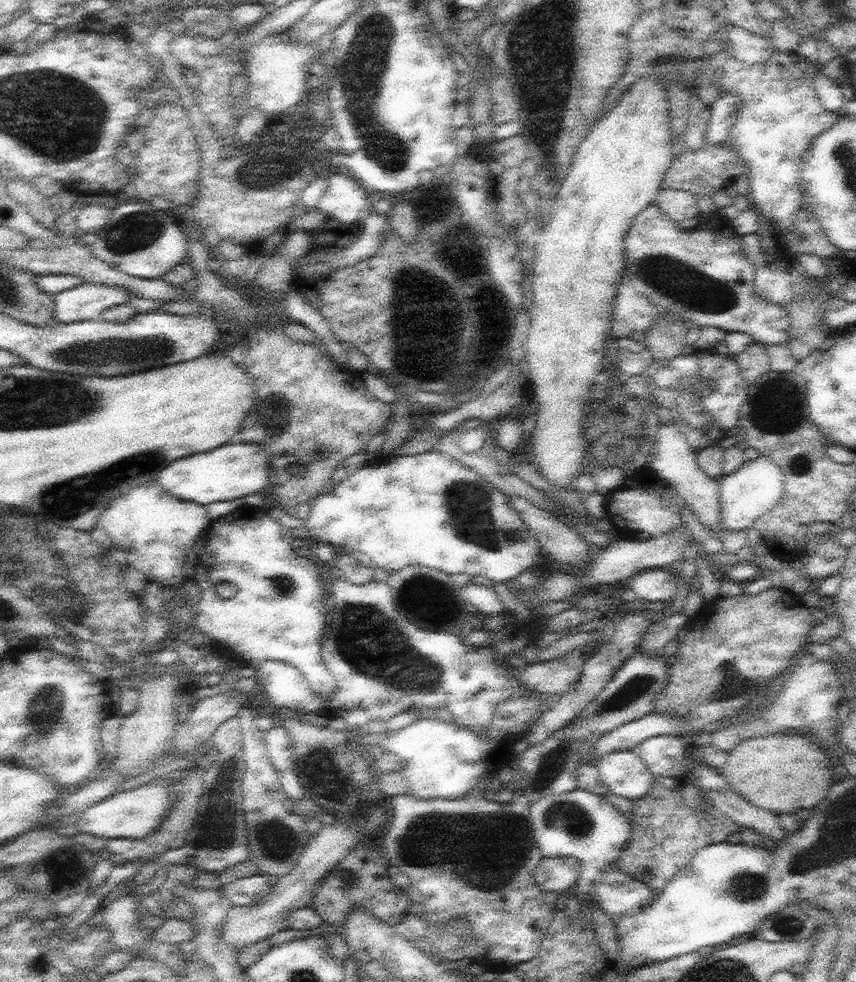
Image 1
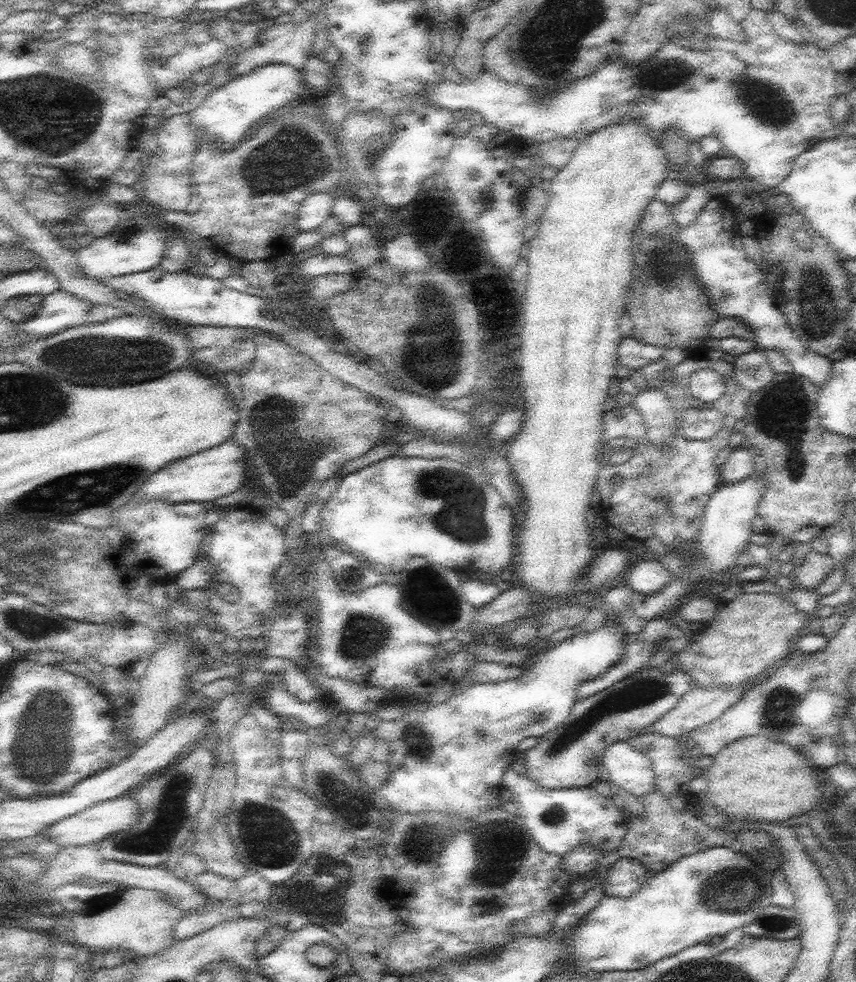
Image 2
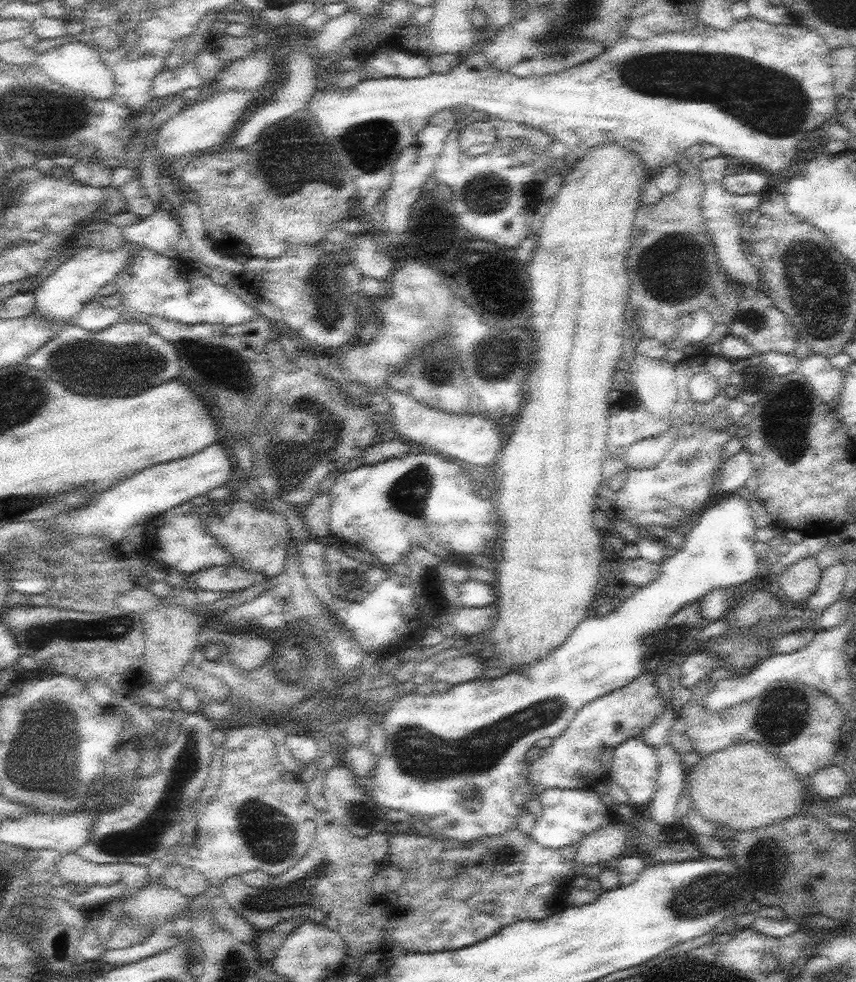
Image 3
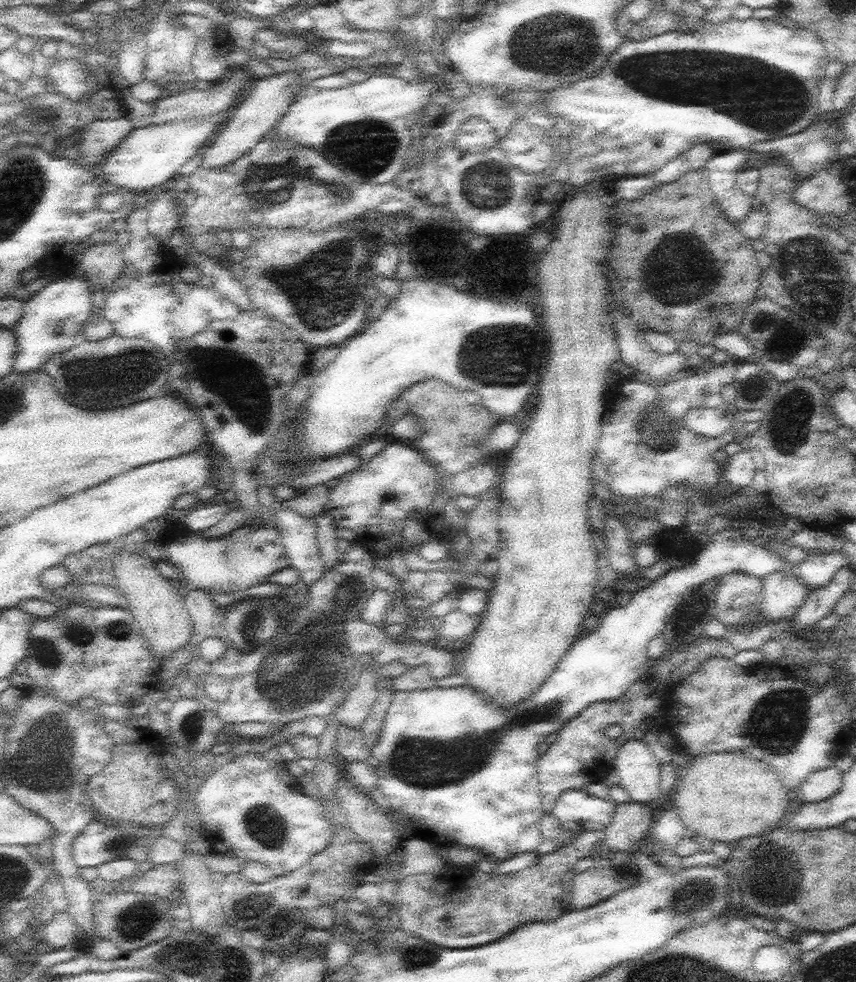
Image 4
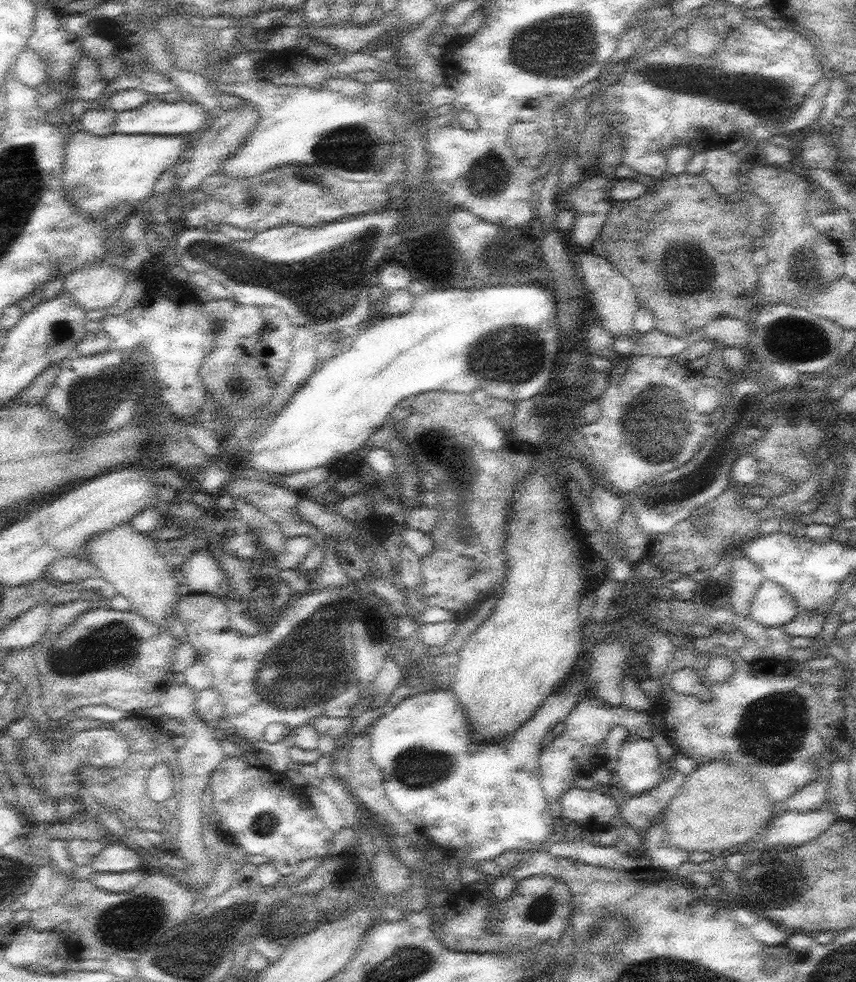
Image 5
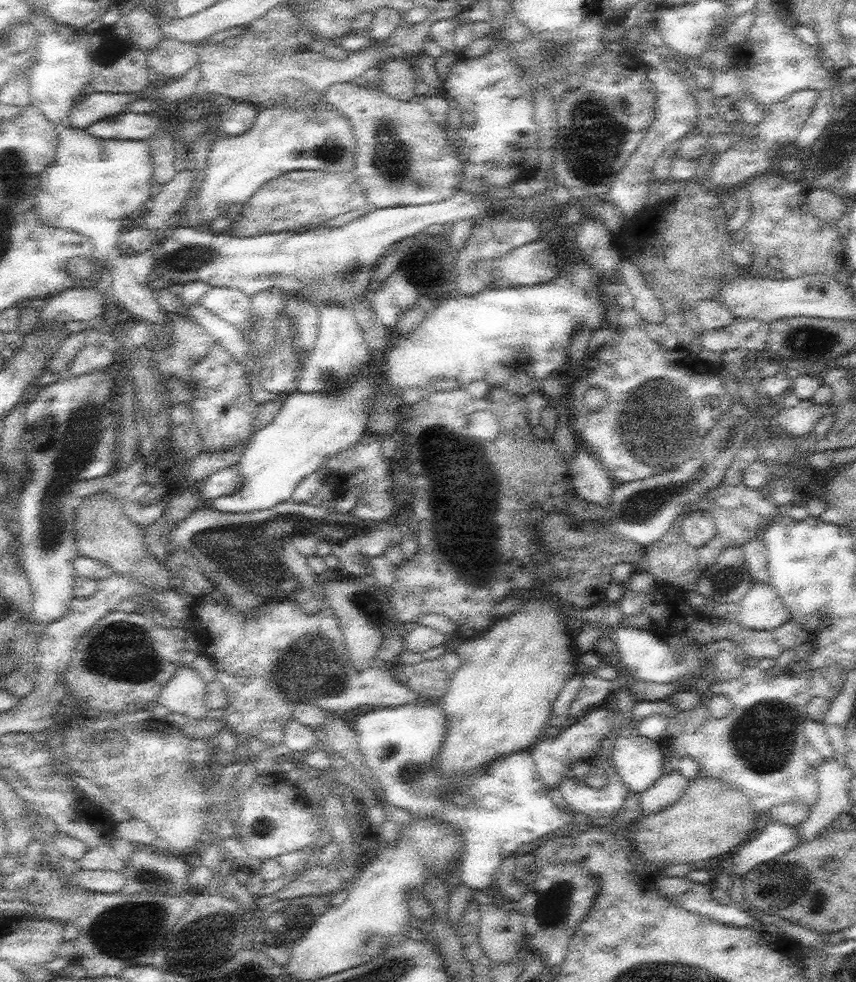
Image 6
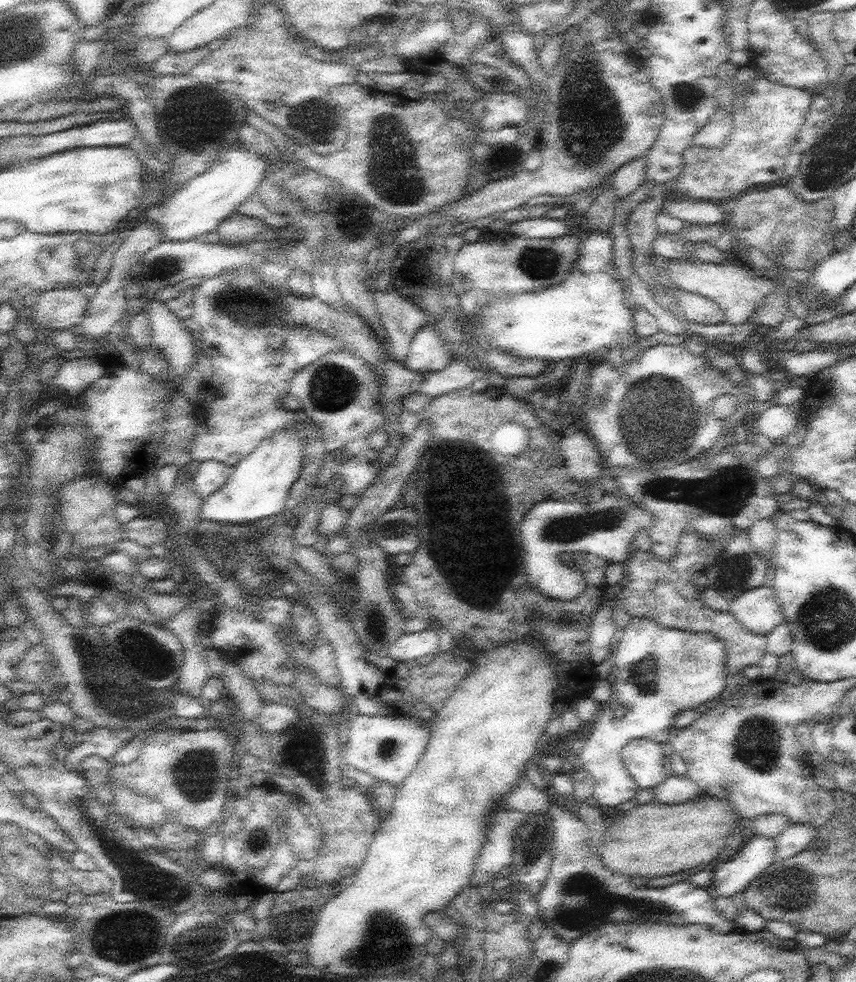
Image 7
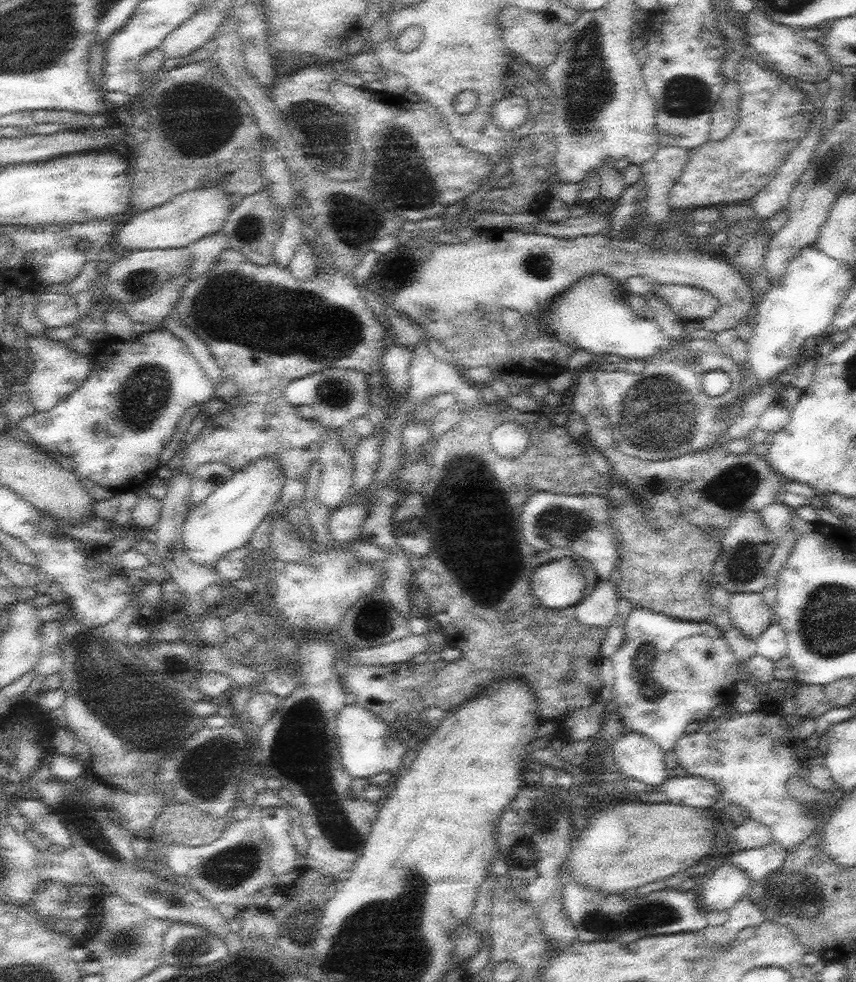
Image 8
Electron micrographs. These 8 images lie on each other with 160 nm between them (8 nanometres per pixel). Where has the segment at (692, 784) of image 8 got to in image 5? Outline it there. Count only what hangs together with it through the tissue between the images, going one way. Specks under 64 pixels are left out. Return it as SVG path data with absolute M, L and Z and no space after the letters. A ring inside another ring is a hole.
M668 764L663 781L640 796L626 796L621 813L627 826L637 832L647 833L670 804L678 789L686 780L686 775Z

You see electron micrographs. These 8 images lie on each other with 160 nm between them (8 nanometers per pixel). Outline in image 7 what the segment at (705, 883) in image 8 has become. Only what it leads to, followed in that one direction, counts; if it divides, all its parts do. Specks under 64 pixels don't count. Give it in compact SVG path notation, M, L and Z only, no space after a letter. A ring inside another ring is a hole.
M755 835L748 843L738 849L732 860L728 860L714 871L712 883L707 887L710 894L714 897L731 897L735 892L743 892L748 883L758 878L758 875L761 875L776 860L776 843L777 837Z

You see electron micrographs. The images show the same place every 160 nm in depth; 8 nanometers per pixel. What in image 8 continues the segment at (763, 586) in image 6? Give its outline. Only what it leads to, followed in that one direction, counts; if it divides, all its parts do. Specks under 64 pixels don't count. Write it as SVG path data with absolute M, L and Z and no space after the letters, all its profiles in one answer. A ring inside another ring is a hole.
M764 592L737 593L731 596L727 612L731 614L734 624L750 640L756 640L775 620L775 612L768 604L767 594Z

